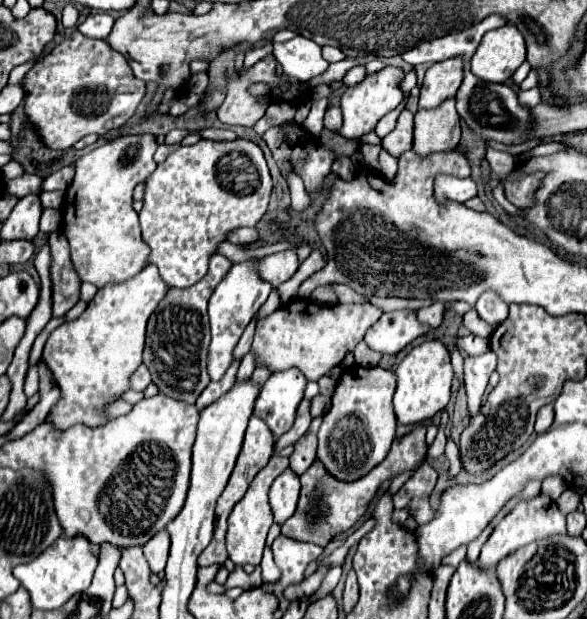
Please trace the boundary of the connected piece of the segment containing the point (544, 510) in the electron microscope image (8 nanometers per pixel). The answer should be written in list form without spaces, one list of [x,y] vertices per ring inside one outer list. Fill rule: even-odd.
[[[537,496],[533,500],[527,500],[527,502],[519,502],[503,520],[501,524],[493,530],[493,534],[489,536],[489,540],[485,542],[483,550],[481,550],[481,556],[477,560],[477,566],[481,570],[495,570],[495,566],[507,558],[509,554],[513,554],[515,550],[531,544],[531,542],[537,542],[537,540],[545,540],[553,534],[567,534],[567,528],[565,528],[565,516],[559,512],[557,504],[549,498],[549,496]]]

